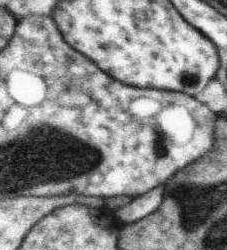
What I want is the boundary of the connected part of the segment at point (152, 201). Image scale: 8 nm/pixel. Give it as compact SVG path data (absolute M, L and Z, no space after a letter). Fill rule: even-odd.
M158 186L155 191L147 195L135 197L129 204L114 211L123 224L134 223L156 213L165 202L166 188Z

